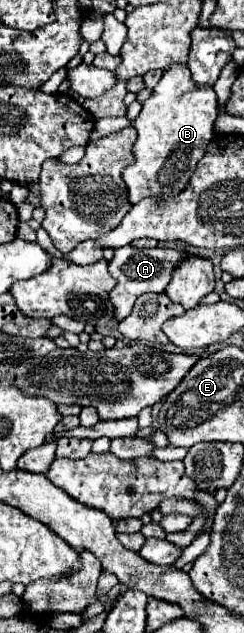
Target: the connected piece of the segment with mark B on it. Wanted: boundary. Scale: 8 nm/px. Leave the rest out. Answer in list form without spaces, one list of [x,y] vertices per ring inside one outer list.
[[[175,65],[163,73],[153,95],[143,103],[139,117],[133,121],[133,127],[137,129],[137,141],[133,145],[135,163],[123,169],[131,205],[145,197],[157,197],[163,203],[167,197],[173,197],[187,187],[199,159],[205,155],[205,147],[213,141],[215,117],[215,91],[191,83],[187,65]]]

